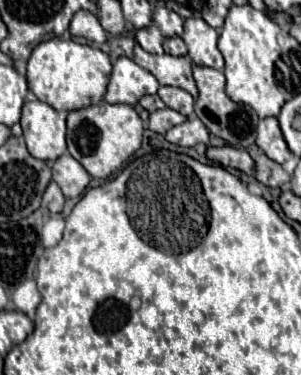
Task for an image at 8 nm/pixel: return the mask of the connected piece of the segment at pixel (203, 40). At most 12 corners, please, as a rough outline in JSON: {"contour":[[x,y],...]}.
{"contour":[[186,18],[182,40],[198,66],[224,68],[218,32]]}

